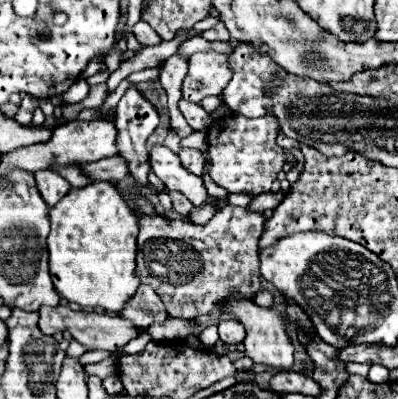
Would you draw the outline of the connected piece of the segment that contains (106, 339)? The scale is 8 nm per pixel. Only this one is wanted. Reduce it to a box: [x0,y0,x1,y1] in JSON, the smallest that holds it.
[39,306,139,350]

